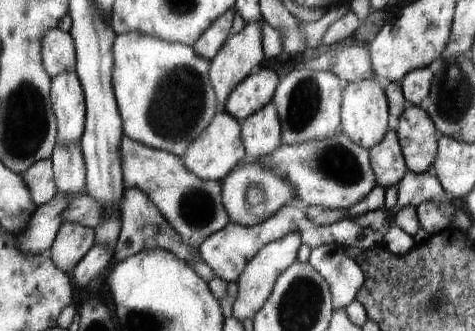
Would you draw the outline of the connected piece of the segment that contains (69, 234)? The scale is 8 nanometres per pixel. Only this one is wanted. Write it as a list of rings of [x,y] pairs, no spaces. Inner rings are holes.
[[[64,222],[48,251],[53,265],[69,274],[94,245],[92,228]]]

